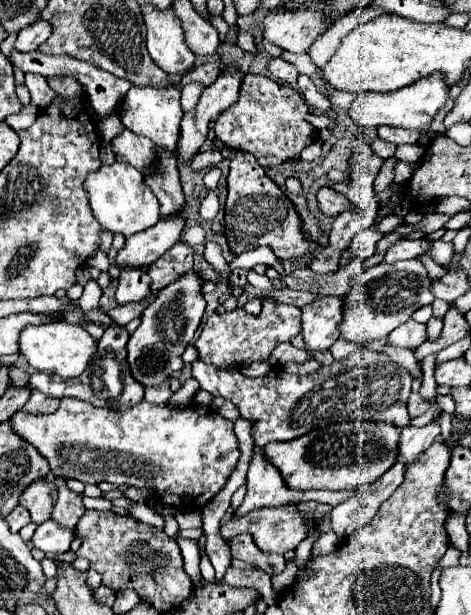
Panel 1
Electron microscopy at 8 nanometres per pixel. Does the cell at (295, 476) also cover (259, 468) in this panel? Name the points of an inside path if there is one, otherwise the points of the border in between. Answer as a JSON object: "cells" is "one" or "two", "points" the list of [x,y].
{"cells":"two","points":[[262,449],[266,460],[278,468],[281,472],[282,480],[285,480],[286,486],[292,490],[357,491]]}

